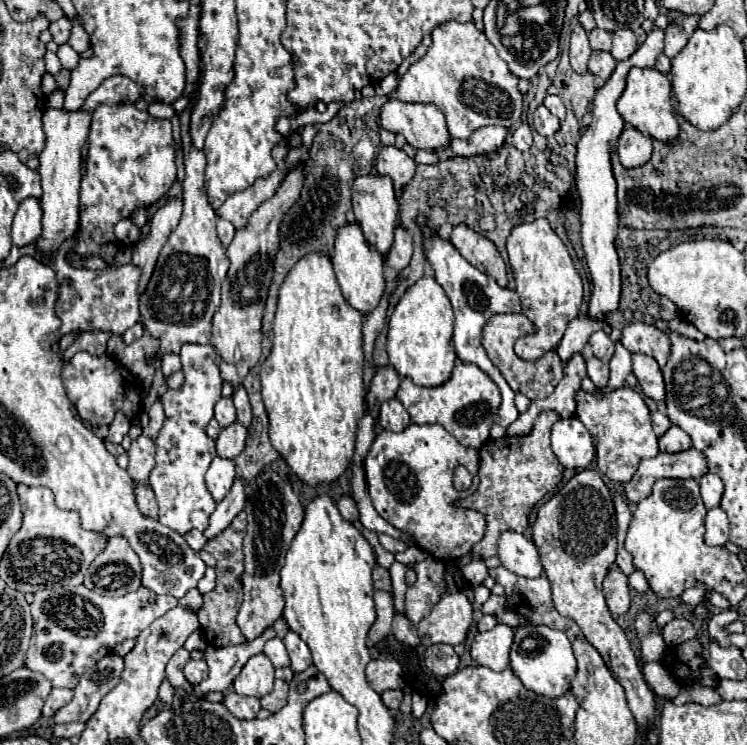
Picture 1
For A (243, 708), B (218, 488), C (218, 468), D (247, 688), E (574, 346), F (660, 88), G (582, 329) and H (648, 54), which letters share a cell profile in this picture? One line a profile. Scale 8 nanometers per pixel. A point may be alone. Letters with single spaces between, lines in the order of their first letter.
A
B C
D
E G
F
H

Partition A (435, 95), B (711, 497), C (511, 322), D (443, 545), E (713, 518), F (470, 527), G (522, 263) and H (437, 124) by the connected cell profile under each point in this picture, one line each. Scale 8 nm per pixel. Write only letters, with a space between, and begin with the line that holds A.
A
B
C
D F
E
G
H

